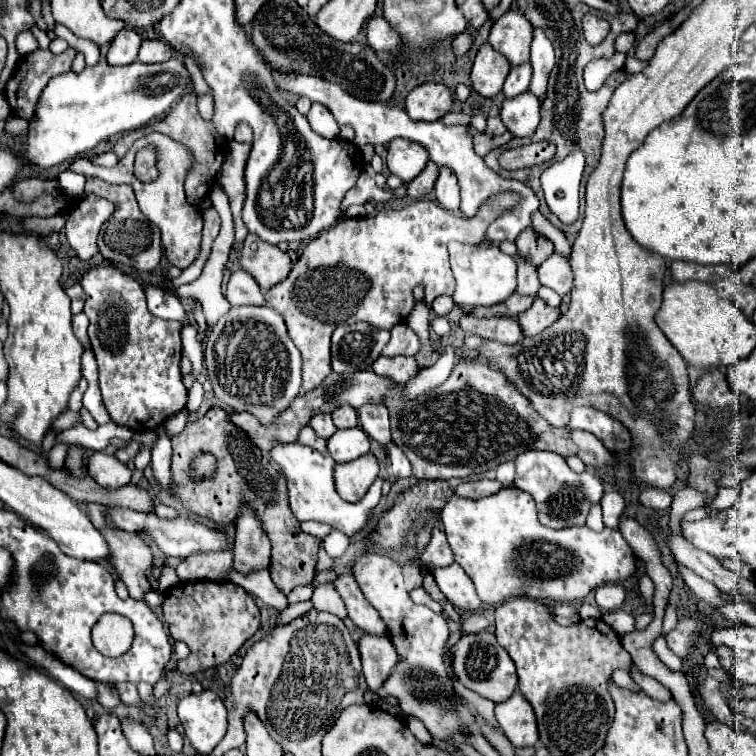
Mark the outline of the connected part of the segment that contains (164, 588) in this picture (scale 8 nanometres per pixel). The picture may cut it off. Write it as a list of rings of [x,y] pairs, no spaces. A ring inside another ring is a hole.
[[[166,565],[163,566],[157,590],[161,591],[161,593],[165,593],[170,590],[170,588],[177,586],[179,583],[180,580],[175,569]]]

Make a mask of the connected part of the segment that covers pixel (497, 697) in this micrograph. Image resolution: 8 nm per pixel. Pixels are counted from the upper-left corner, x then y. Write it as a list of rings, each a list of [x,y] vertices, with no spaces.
[[[478,632],[478,634],[464,634],[450,650],[452,654],[452,670],[456,678],[472,692],[492,700],[504,702],[516,690],[516,668],[508,652],[496,642],[492,632]]]

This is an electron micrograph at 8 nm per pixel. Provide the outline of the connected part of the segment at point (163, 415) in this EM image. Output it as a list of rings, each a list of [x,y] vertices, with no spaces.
[[[106,264],[84,272],[80,278],[80,286],[88,296],[84,314],[90,318],[88,334],[92,340],[92,350],[98,360],[102,400],[110,412],[110,418],[116,424],[128,426],[136,432],[154,430],[156,426],[164,424],[172,414],[180,412],[188,400],[188,390],[182,384],[180,372],[180,358],[182,358],[180,330],[184,324],[178,324],[178,320],[162,320],[152,316],[146,308],[146,296],[140,282],[116,266]]]

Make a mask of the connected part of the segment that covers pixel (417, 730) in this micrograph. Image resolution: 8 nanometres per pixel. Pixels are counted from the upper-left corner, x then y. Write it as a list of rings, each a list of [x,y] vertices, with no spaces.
[[[409,717],[407,720],[407,726],[412,732],[412,734],[419,739],[419,741],[427,746],[432,745],[433,743],[433,738],[429,734],[429,732],[426,730],[425,726],[418,720],[417,718],[414,717]]]

